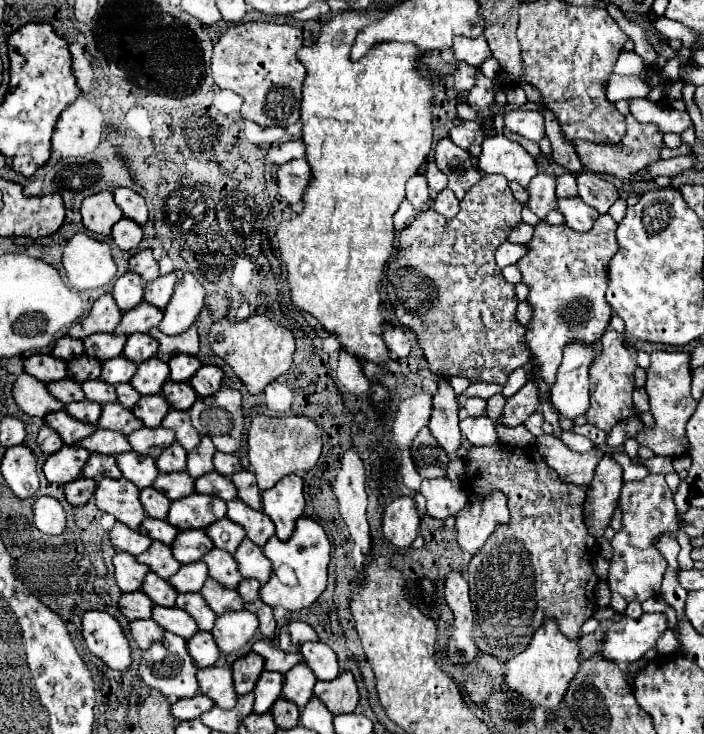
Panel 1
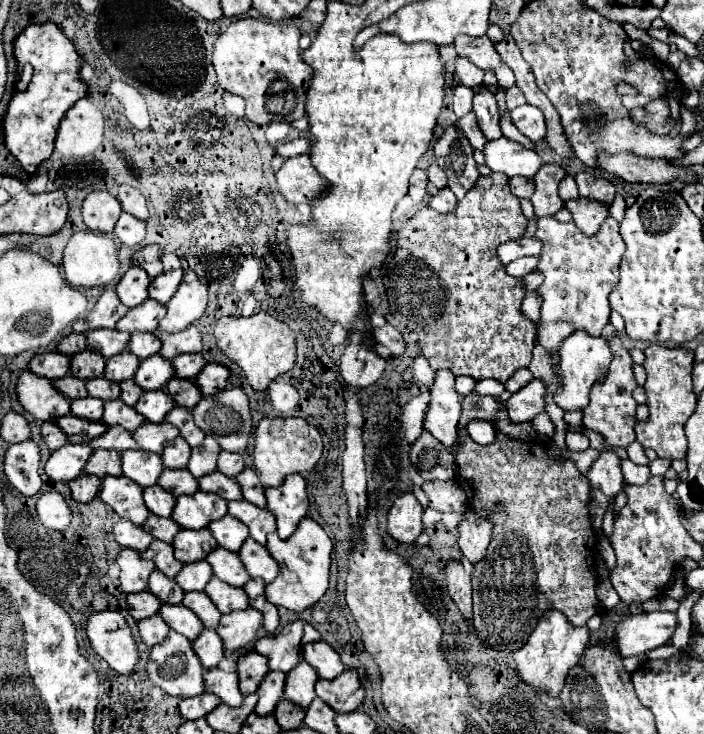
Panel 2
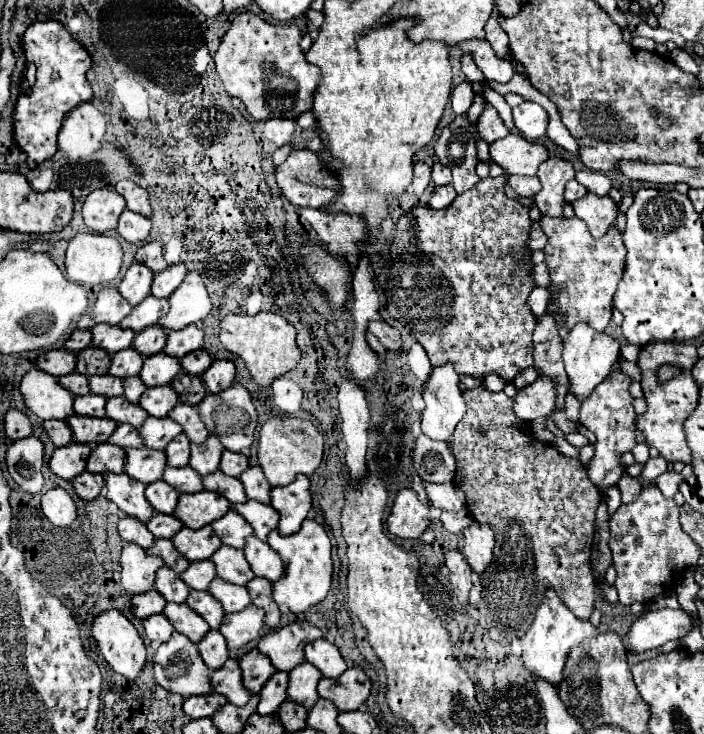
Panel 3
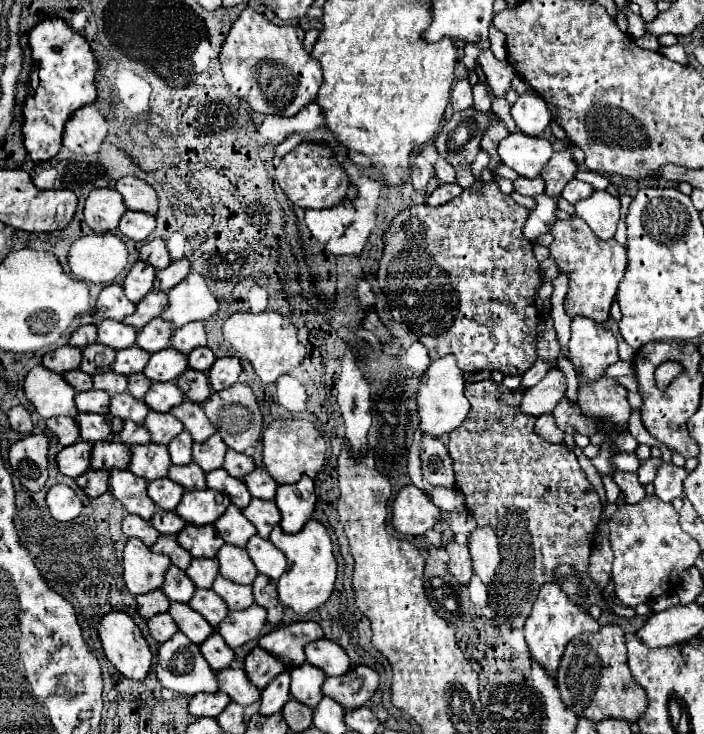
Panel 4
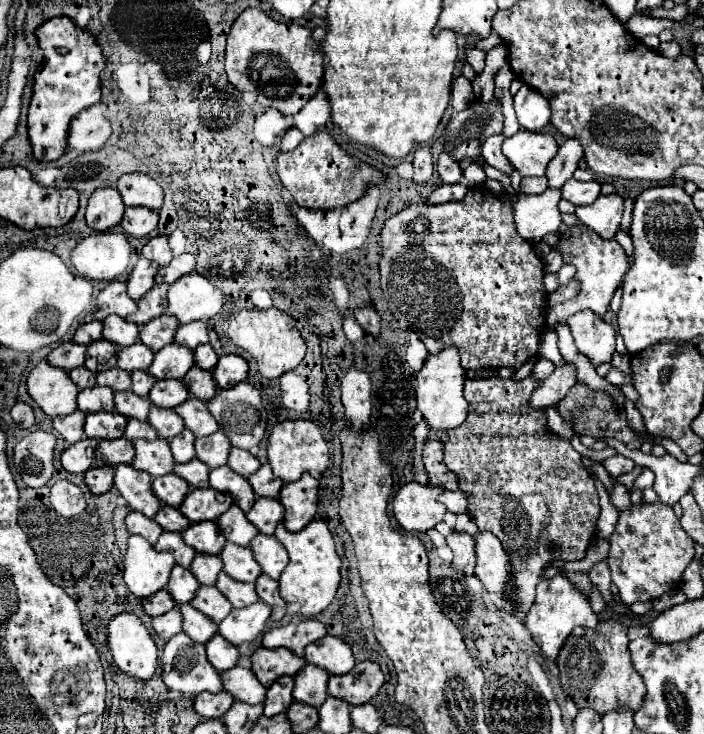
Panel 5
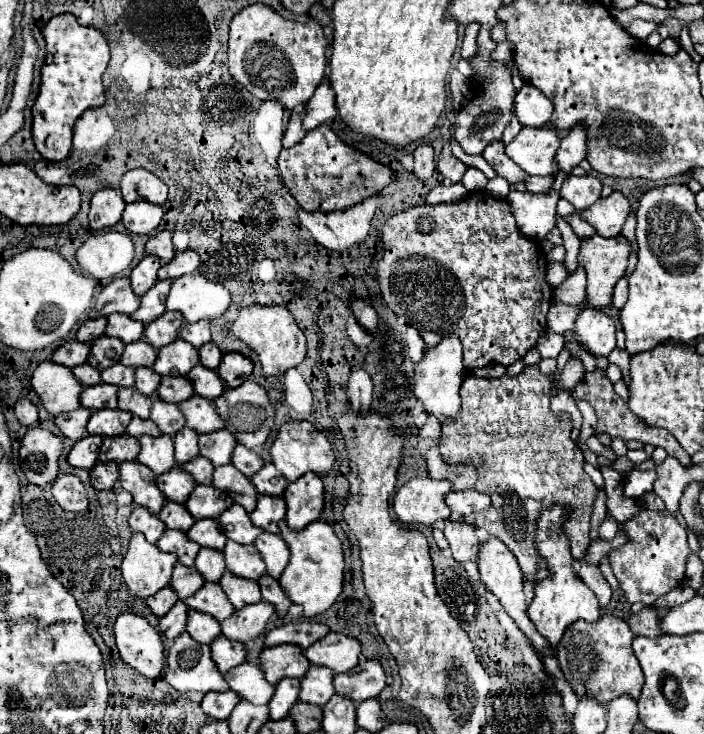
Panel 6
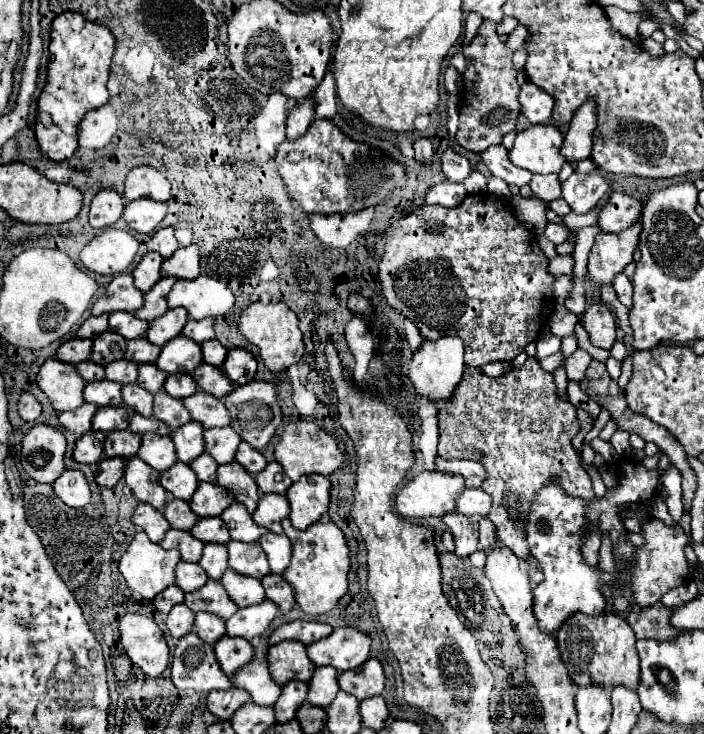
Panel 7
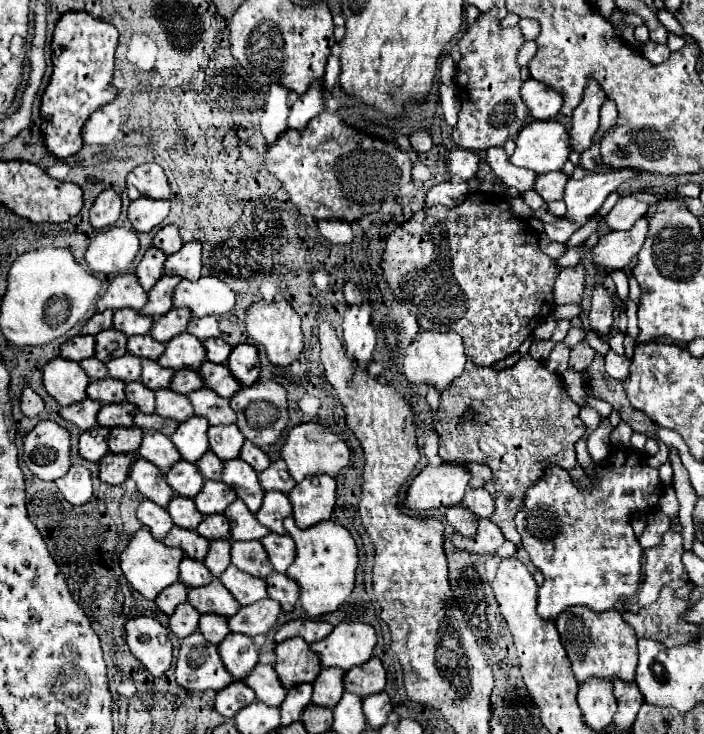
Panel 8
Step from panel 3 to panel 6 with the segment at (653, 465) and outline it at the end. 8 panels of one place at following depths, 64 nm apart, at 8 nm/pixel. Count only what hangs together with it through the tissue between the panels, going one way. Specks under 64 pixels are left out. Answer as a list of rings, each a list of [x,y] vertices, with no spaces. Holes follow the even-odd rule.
[[[632,468],[630,472],[624,474],[624,496],[626,498],[634,498],[640,500],[646,492],[652,492],[656,480],[656,472],[642,472]]]

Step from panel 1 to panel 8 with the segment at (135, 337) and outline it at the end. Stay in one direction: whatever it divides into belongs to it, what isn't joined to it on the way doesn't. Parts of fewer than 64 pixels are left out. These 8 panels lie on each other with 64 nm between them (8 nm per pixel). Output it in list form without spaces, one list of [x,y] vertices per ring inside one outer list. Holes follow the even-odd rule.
[[[172,308],[166,316],[160,316],[154,322],[150,336],[158,342],[168,342],[186,330],[190,318],[192,318],[192,312],[188,312],[188,308]]]

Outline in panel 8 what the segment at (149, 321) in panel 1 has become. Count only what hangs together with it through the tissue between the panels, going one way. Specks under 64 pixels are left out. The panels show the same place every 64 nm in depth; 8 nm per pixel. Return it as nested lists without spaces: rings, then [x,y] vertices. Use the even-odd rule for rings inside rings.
[[[164,274],[154,284],[154,288],[148,292],[150,300],[148,300],[148,304],[140,312],[144,312],[146,316],[152,316],[152,318],[164,316],[172,308],[172,292],[174,292],[174,288],[176,288],[178,282],[180,282],[180,278]]]

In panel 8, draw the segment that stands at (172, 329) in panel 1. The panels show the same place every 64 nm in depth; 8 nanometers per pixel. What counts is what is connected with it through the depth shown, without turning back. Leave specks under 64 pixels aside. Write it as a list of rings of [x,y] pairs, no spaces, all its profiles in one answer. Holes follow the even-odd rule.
[[[202,276],[198,282],[182,280],[174,290],[174,306],[186,306],[192,310],[192,316],[198,316],[198,318],[212,316],[212,314],[222,316],[234,308],[234,292],[224,280],[216,276]]]

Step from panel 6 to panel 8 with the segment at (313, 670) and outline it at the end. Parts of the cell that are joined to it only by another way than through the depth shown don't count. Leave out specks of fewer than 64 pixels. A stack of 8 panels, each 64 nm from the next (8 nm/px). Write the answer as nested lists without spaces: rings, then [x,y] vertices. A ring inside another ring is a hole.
[[[322,668],[320,676],[314,682],[312,704],[336,708],[340,696],[344,694],[344,674],[346,672],[340,668]]]

